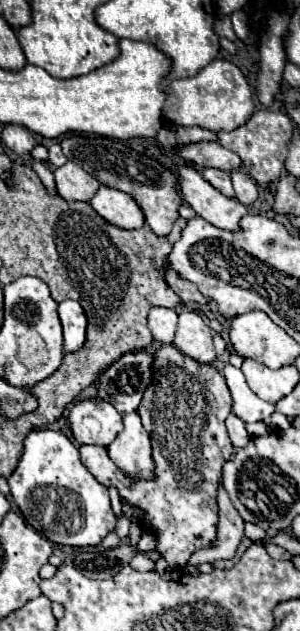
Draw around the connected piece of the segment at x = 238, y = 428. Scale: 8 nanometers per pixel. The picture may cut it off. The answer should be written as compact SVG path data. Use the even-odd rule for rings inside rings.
M229 415L225 423L227 423L229 437L233 441L233 447L245 447L249 443L249 433L245 429L245 423L237 415Z

